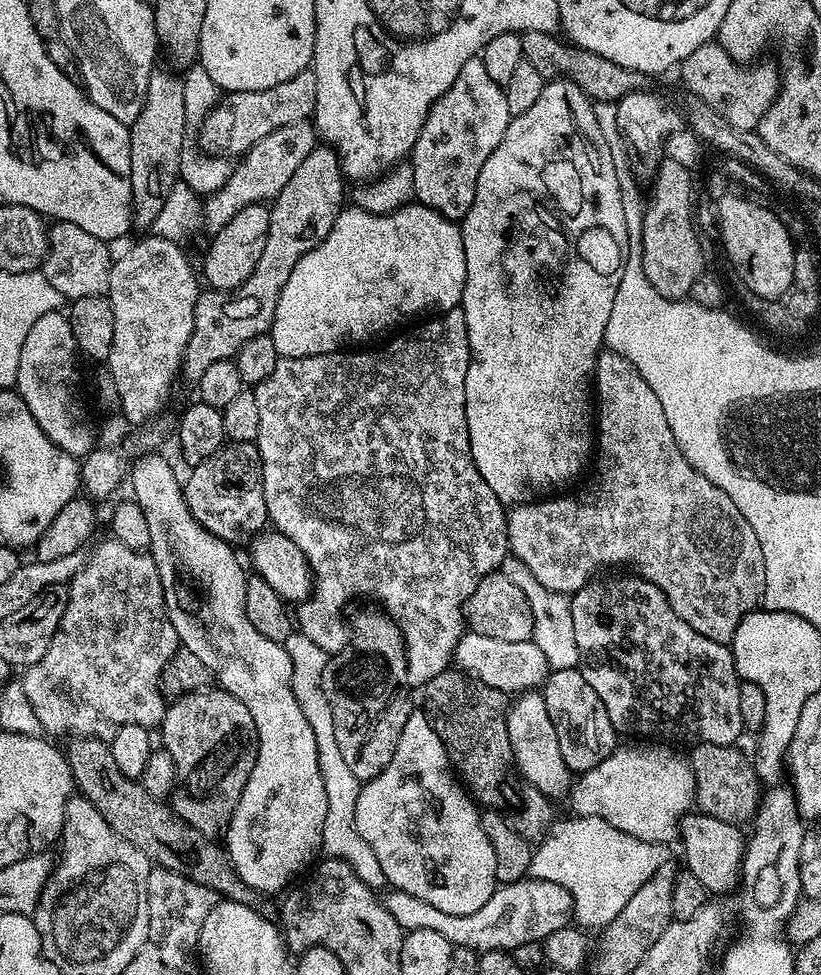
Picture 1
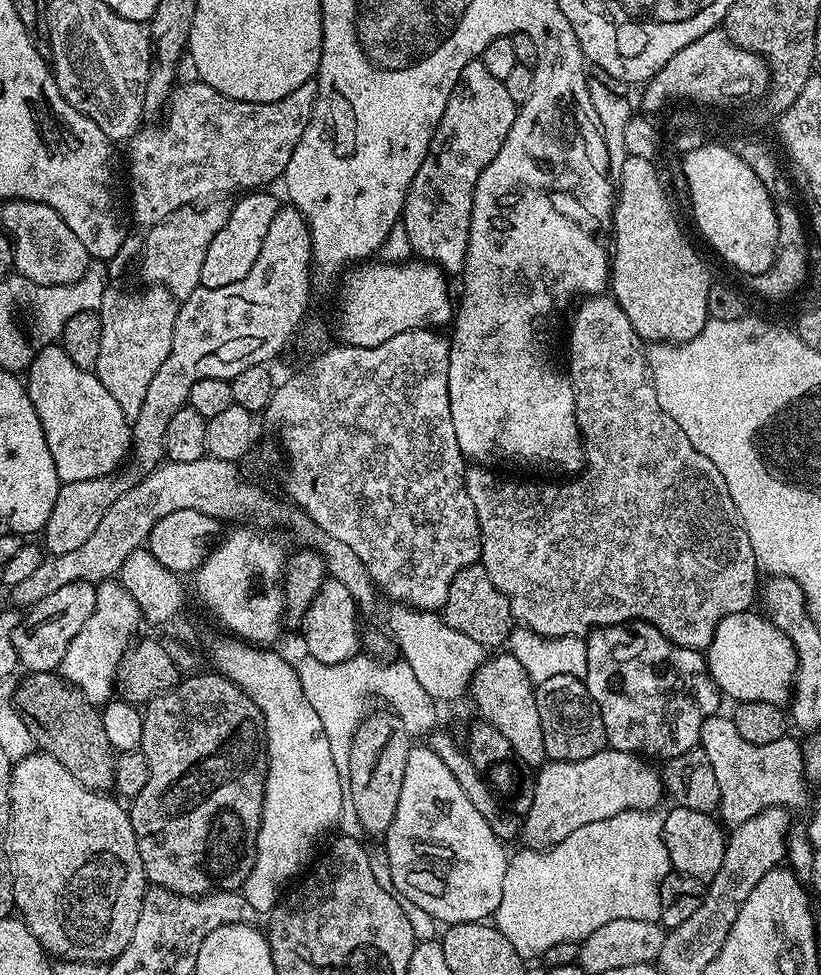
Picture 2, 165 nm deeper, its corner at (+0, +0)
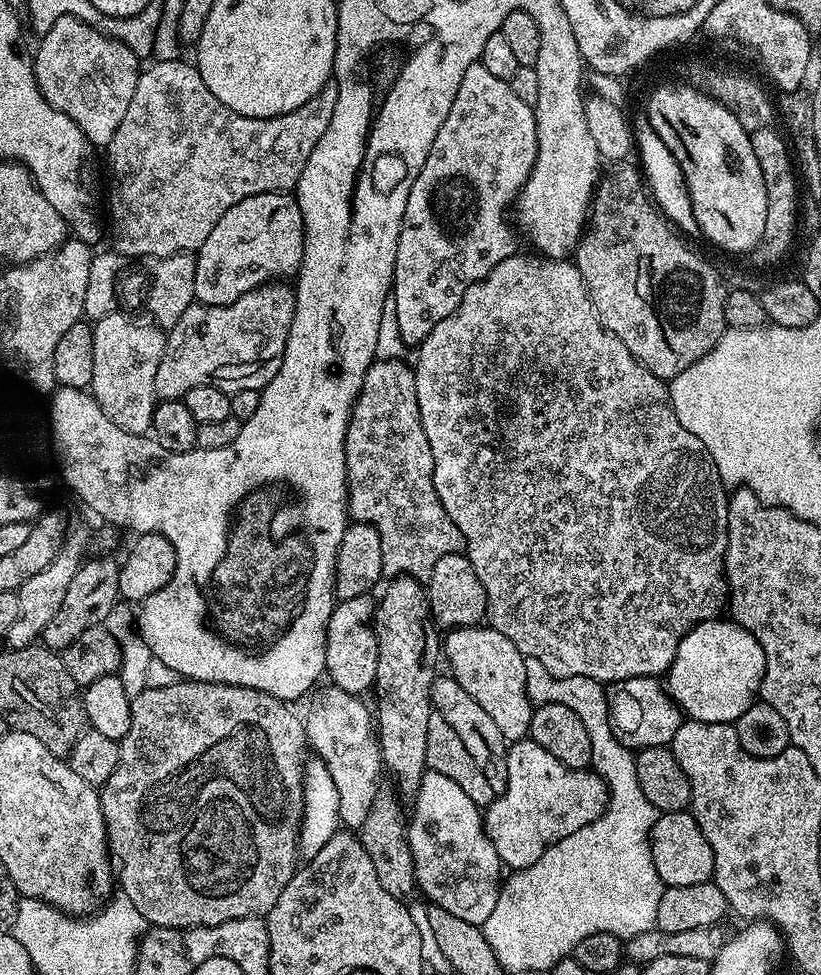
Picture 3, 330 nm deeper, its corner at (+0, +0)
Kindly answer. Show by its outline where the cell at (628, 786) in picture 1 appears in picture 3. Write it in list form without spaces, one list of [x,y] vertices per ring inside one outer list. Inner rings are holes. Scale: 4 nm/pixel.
[[[525,738],[509,747],[508,780],[483,813],[484,832],[498,850],[501,865],[519,870],[538,862],[550,846],[574,834],[574,830],[593,824],[607,806],[608,787],[601,776],[566,766],[554,754],[546,754],[538,742]]]

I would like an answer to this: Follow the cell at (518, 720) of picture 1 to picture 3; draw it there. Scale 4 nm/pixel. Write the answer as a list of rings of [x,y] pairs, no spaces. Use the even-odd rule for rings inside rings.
[[[491,626],[454,628],[447,635],[442,640],[442,656],[445,661],[448,659],[448,664],[452,667],[449,668],[450,675],[456,679],[458,686],[462,686],[462,690],[466,690],[466,694],[470,694],[470,698],[474,698],[474,702],[478,702],[478,706],[482,706],[482,710],[490,714],[490,719],[498,725],[498,730],[502,730],[505,741],[525,739],[532,730],[534,705],[526,690],[526,657],[518,650],[518,646],[514,646],[514,642],[506,638],[506,634]]]

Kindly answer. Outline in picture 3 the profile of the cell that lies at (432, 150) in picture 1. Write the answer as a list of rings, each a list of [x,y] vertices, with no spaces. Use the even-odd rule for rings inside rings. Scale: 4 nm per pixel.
[[[479,62],[471,64],[466,74],[462,74],[462,82],[458,82],[458,94],[454,94],[454,102],[450,102],[446,122],[438,126],[434,146],[430,146],[430,154],[426,154],[426,162],[414,178],[414,186],[410,186],[410,198],[406,198],[390,293],[405,345],[420,345],[426,334],[456,309],[462,294],[472,283],[483,280],[498,262],[517,255],[517,233],[510,219],[510,205],[528,181],[535,161],[536,113],[533,105],[517,98],[508,81],[494,78],[486,66]]]

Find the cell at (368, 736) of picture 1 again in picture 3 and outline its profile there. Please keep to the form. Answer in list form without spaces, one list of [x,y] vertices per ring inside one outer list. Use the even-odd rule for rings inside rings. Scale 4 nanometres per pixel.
[[[381,791],[374,798],[370,806],[370,814],[366,814],[366,822],[362,822],[358,835],[366,854],[370,854],[370,862],[374,862],[378,882],[382,882],[382,887],[390,894],[394,894],[394,898],[408,902],[415,897],[412,895],[417,895],[418,892],[414,858],[410,854],[406,835],[405,809],[404,812],[400,809],[401,801],[391,791],[389,792]]]

